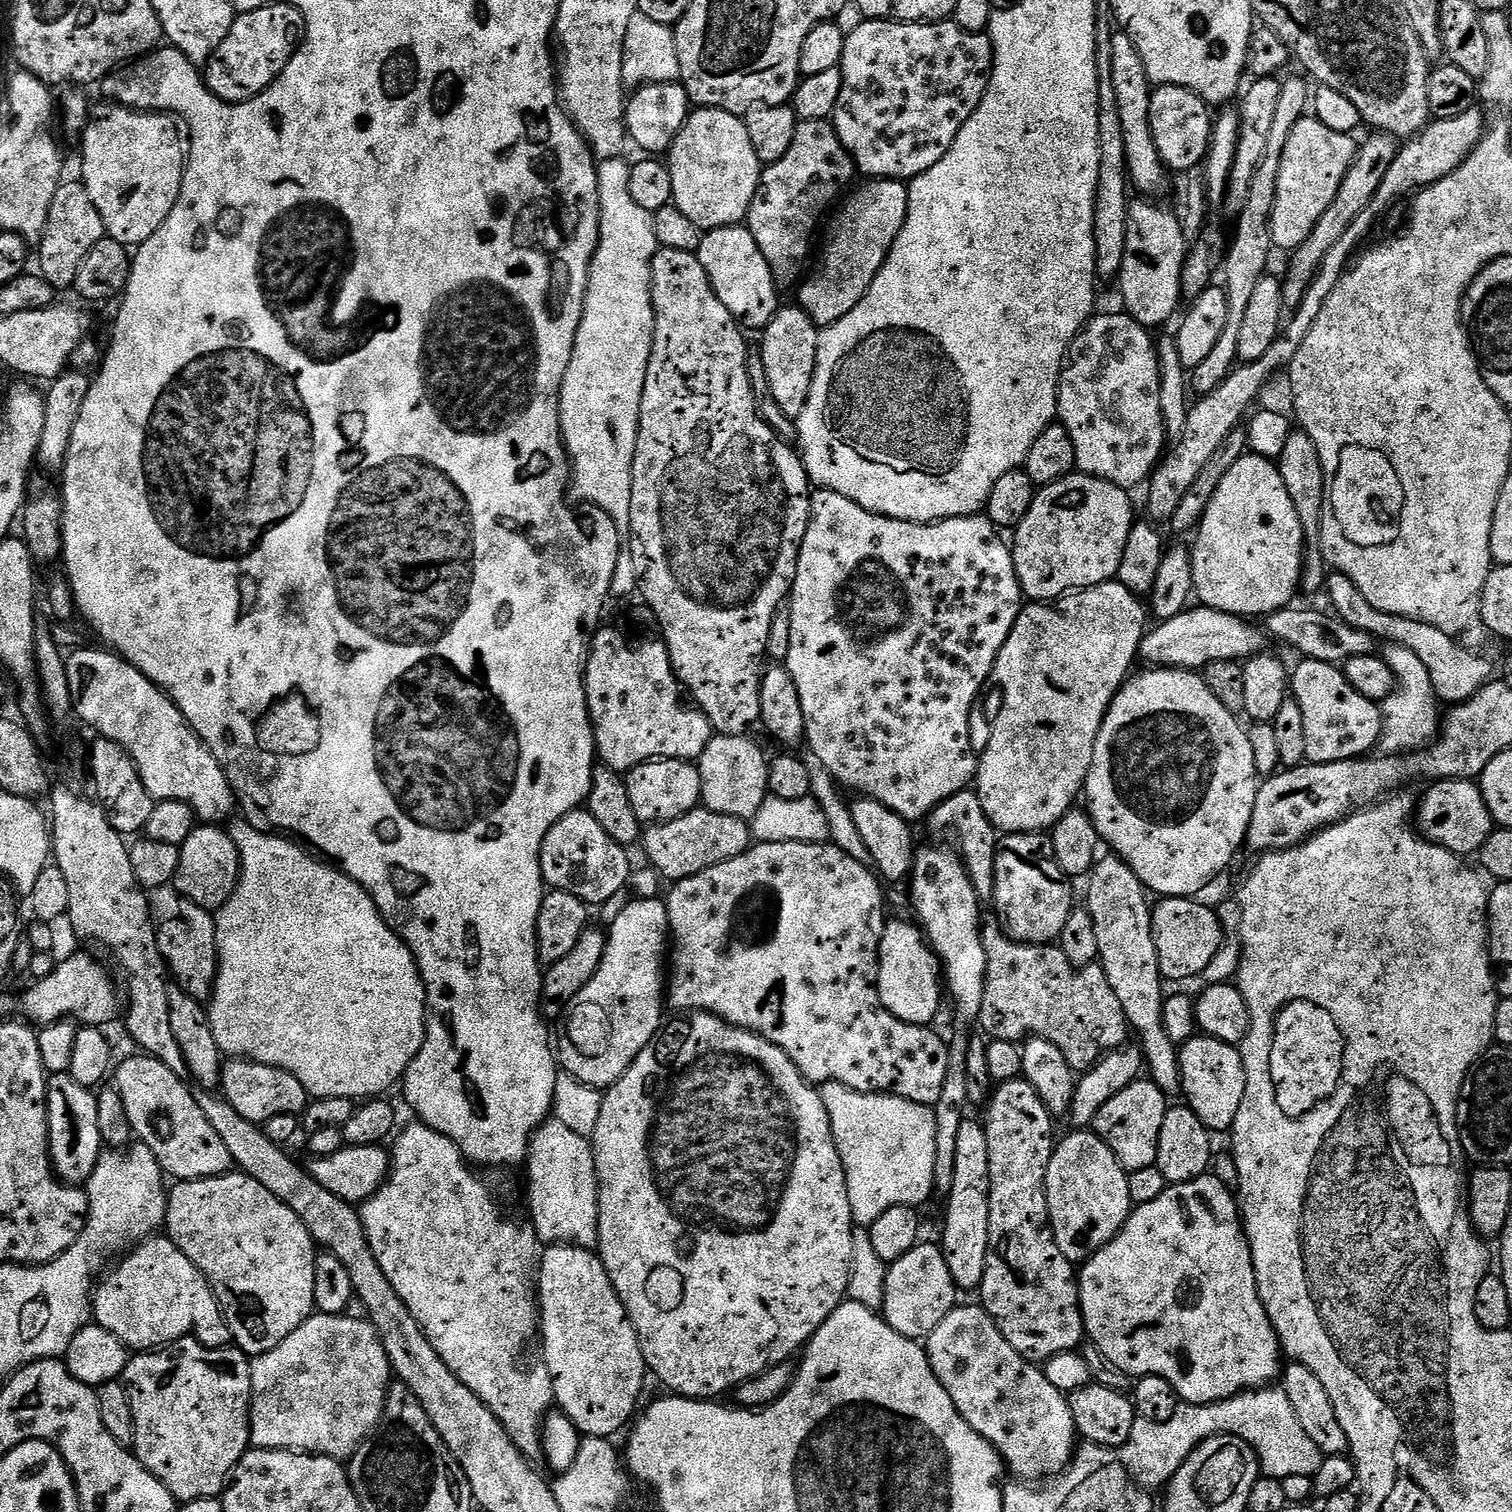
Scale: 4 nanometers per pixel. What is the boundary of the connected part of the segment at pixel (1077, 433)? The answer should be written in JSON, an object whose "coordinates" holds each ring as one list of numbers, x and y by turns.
{"coordinates":[[1127,311,1093,315,1072,340,1060,372,1056,415,1074,442,1077,469,1125,490,1141,487,1165,455,1160,363,1152,336]]}

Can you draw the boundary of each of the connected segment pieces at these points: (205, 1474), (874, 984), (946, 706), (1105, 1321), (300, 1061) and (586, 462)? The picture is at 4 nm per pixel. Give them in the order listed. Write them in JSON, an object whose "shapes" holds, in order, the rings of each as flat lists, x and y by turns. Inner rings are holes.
{"shapes":[[[195,1338,176,1340,159,1350,148,1350,143,1354,136,1354,128,1361,128,1368,122,1377,128,1386,128,1393,134,1406,134,1422,136,1423,136,1442,134,1454,170,1490,170,1494,178,1502,201,1500,202,1498,216,1498,223,1493,230,1483,230,1477,236,1471,236,1464,249,1451,252,1438,252,1360,241,1348,229,1346,227,1348,208,1348]],[[774,842,773,844,753,843,747,852,743,852,741,856,730,858,726,862,722,862,718,866,714,866,710,870,702,870,702,874,694,874,685,880,677,880,671,885,672,893,666,896,668,906,668,927,670,929,670,968,676,973,671,973,670,983,666,988,666,996,676,1008,684,1008,683,1010,699,1010,701,1012,713,1012,714,1015,720,1016,730,1024,737,1024,740,1028,749,1028,752,1032,759,1033,760,1036,766,1038,770,1042,774,1042,776,1046,782,1049,788,1057,790,1057,798,1066,800,1073,804,1075,804,1079,813,1086,819,1086,830,1082,838,1082,842,1086,850,1086,850,1090,855,1092,886,1092,889,1096,901,1096,907,1100,913,1100,916,1104,926,1104,935,1106,938,1098,942,1094,942,1082,946,1082,946,1066,948,1065,949,1045,946,1043,945,1037,941,1033,933,1030,931,1027,922,1024,907,1024,898,1018,894,1018,894,1014,890,1014,890,1010,886,1010,886,1006,882,1006,882,998,878,994,878,970,880,969,880,943,882,942,882,934,886,923,886,915,884,916,884,892,880,889,881,881,878,879,877,873,863,860,855,860,850,858,850,854,846,854,836,844,825,842,822,844,803,844,802,842]],[[825,488,813,491,811,498,812,513,806,538,802,538,798,570,790,593,790,650,786,661,794,686,798,686,798,698,802,698,802,714,806,718,804,739,807,747,822,758,822,766,830,770,832,779,841,789,849,788,857,797,877,800,909,822,923,821,943,800,965,791,976,778,978,756,975,751,972,753,972,707,984,683,993,679,998,654,1002,646,1006,646,1006,638,1010,638,1022,607,1022,593,1009,541,1000,537,1003,535,984,514,915,524,879,516,858,506,858,502,850,502,850,498,842,498,842,494]],[[1205,1174,1199,1176,1197,1180,1191,1180,1185,1184,1173,1184,1166,1189,1166,1191,1158,1198,1154,1198,1154,1202,1146,1202,1145,1204,1133,1207,1128,1220,1120,1227,1120,1232,1111,1240,1107,1246,1100,1248,1093,1256,1089,1256,1087,1260,1083,1261,1082,1267,1078,1272,1078,1279,1080,1281,1080,1309,1084,1315,1084,1330,1087,1339,1098,1346,1098,1350,1102,1350,1102,1354,1106,1354,1106,1358,1110,1358,1110,1362,1114,1362,1114,1366,1118,1366,1118,1370,1122,1370,1128,1376,1139,1378,1142,1376,1161,1376,1166,1378,1166,1382,1170,1382,1170,1386,1174,1386,1174,1390,1180,1395,1181,1401,1186,1404,1217,1404,1219,1400,1230,1399,1232,1396,1238,1395,1240,1392,1245,1392,1248,1389,1258,1389,1273,1383,1272,1380,1281,1375,1282,1359,1280,1360,1280,1348,1282,1352,1282,1341,1276,1337,1274,1326,1270,1322,1270,1318,1266,1314,1266,1306,1262,1302,1262,1298,1258,1294,1258,1282,1254,1274,1254,1262,1252,1261,1252,1251,1248,1245,1248,1235,1244,1233,1244,1226,1242,1223,1242,1213,1234,1192,1223,1185,1215,1176]],[[246,822,239,823,231,825,233,828,230,828,230,835,238,846,240,855,240,881,234,894,214,916,220,966,216,974,216,984,212,988,212,998,206,1004,210,1026,214,1030,214,1038,218,1038,220,1051,232,1058,258,1060,266,1066,274,1066,294,1074,312,1100,346,1098,356,1102,361,1098,383,1097,387,1088,392,1088,395,1084,397,1087,403,1081,404,1073,407,1072,410,1062,414,1062,418,1050,422,1050,424,1041,428,993,424,990,420,968,412,956,412,951,404,945,403,938,384,921,365,888,345,876,339,867,317,858,299,843,286,840,279,834,260,832]],[[624,158,615,160,601,160,597,163,596,173,598,174,598,198,600,199,600,244,590,265,588,275,588,293,584,299,584,313,582,322,578,326,578,334,574,342,574,350,570,358,570,366,566,366,564,381,560,387,560,435,564,437,564,450,570,461,570,492,580,500,592,504,593,509,610,514,614,518,614,526,624,534,630,526,630,498,632,497,632,467,634,466,634,454,638,442,638,426,640,425,640,407,642,406,642,390,646,386,646,374,648,363,652,353,652,335,656,325,656,315,652,305,652,259,657,254,658,245,654,234,654,222,652,213,642,210,638,202,630,195,630,164]]]}

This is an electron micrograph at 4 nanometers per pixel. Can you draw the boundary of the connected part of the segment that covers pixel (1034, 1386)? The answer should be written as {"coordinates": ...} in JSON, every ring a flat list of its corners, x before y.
{"coordinates":[[961,1303,950,1310,950,1314,946,1314,946,1318,942,1318,938,1327,928,1335,926,1351,938,1382,942,1382,946,1394,950,1394,950,1402,954,1402,958,1414,962,1414,962,1418,966,1418,966,1422,986,1438,986,1442,995,1446,1007,1471,1011,1475,1013,1472,1017,1481,1044,1482,1061,1475,1072,1463,1078,1447,1078,1433,1074,1414,1068,1405,1069,1397,1047,1380,1043,1367,1022,1358,1022,1354,1002,1338,1002,1330,994,1326,994,1318,990,1318,979,1303]]}

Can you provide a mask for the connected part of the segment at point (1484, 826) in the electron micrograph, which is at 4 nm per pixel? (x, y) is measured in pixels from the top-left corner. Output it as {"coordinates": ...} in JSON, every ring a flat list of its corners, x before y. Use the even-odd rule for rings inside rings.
{"coordinates":[[1437,780,1424,797,1419,797,1418,807,1414,813,1414,824,1421,836,1436,844,1439,848,1450,850,1461,858,1472,858,1479,853,1481,846,1494,831,1494,821,1486,806,1486,798,1482,798,1482,790,1476,780]]}

